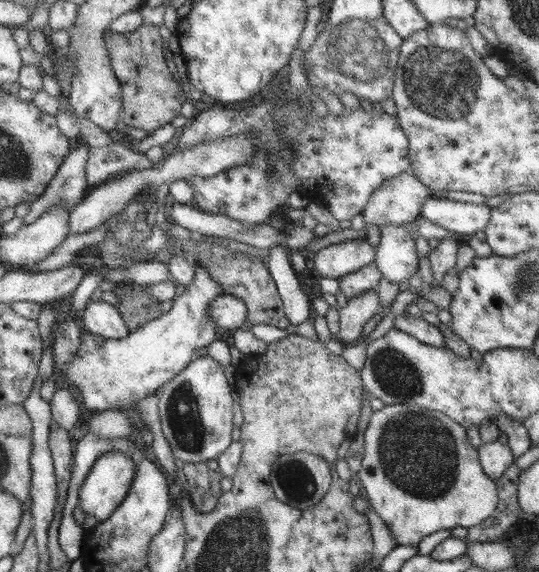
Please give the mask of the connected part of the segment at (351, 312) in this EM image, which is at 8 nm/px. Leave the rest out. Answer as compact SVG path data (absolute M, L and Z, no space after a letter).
M376 290L365 292L347 302L339 311L339 337L341 343L351 345L362 340L363 327L379 311L379 296Z

